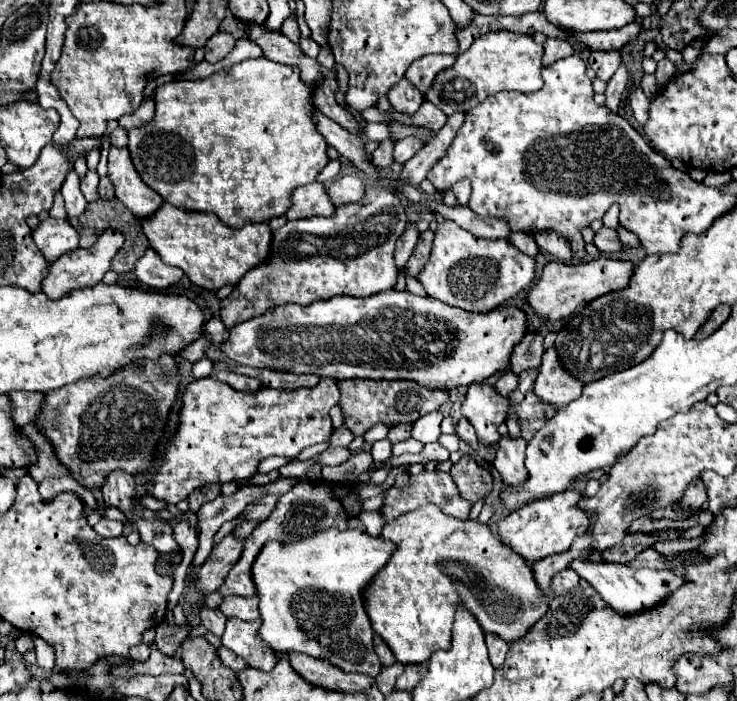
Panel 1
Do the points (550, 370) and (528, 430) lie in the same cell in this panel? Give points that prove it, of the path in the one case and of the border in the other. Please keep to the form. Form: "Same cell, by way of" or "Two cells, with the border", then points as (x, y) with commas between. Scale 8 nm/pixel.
Two cells, with the border (537, 369), (538, 377), (534, 384), (534, 394), (540, 400), (551, 404), (557, 409)

